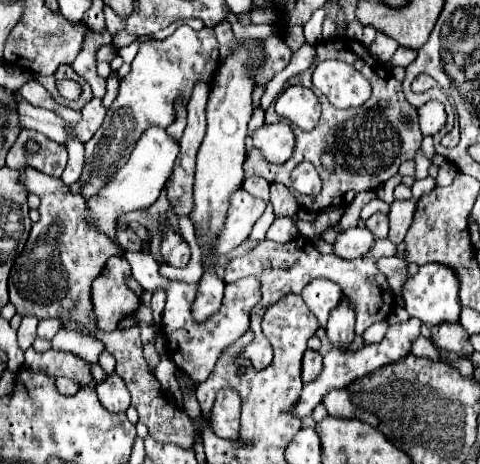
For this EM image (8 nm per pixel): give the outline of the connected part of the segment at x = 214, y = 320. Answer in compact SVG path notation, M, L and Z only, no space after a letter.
M125 253L125 259L129 261L129 265L133 269L133 277L139 281L139 285L143 289L151 289L151 291L165 289L167 301L165 301L165 309L163 309L161 329L167 335L167 355L171 357L173 363L177 361L177 367L181 371L185 371L195 383L203 383L209 377L209 373L215 369L221 353L249 329L249 313L259 303L259 281L255 281L255 277L243 277L235 283L227 283L223 305L221 305L219 313L209 317L205 323L195 323L191 319L191 303L195 299L195 285L171 281L171 279L159 275L157 273L159 265L153 259L153 255Z

